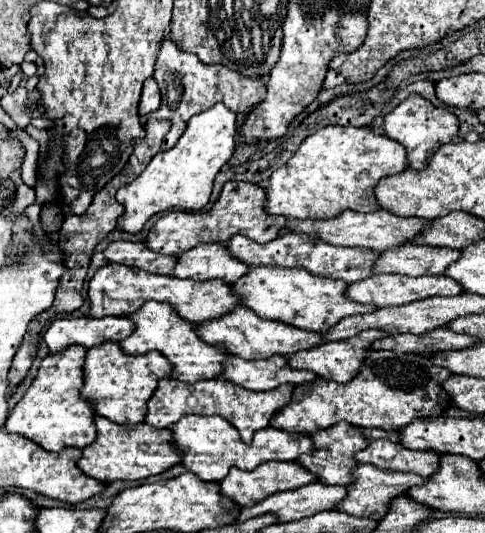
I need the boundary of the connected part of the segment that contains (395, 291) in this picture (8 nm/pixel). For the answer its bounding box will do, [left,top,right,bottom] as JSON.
[344,274,462,308]

